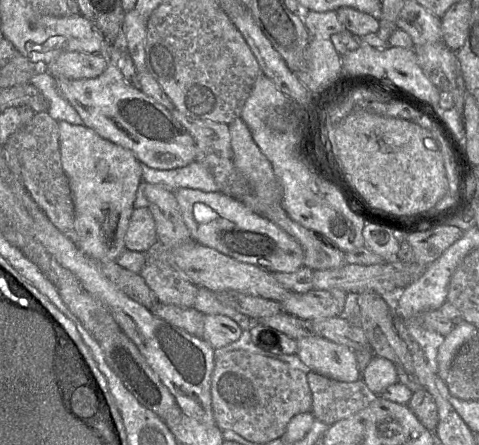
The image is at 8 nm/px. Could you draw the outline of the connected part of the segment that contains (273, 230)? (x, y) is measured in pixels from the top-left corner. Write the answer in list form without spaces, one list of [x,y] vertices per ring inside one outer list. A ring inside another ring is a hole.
[[[179,188],[172,193],[182,219],[196,242],[268,273],[290,273],[304,266],[304,254],[299,243],[279,226],[254,213],[241,201],[220,191],[204,192]]]

